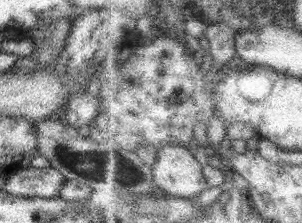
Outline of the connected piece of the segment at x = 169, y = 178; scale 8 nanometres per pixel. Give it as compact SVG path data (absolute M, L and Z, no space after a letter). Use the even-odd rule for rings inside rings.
M167 144L153 168L159 188L168 195L192 200L212 188L205 167L189 146Z

